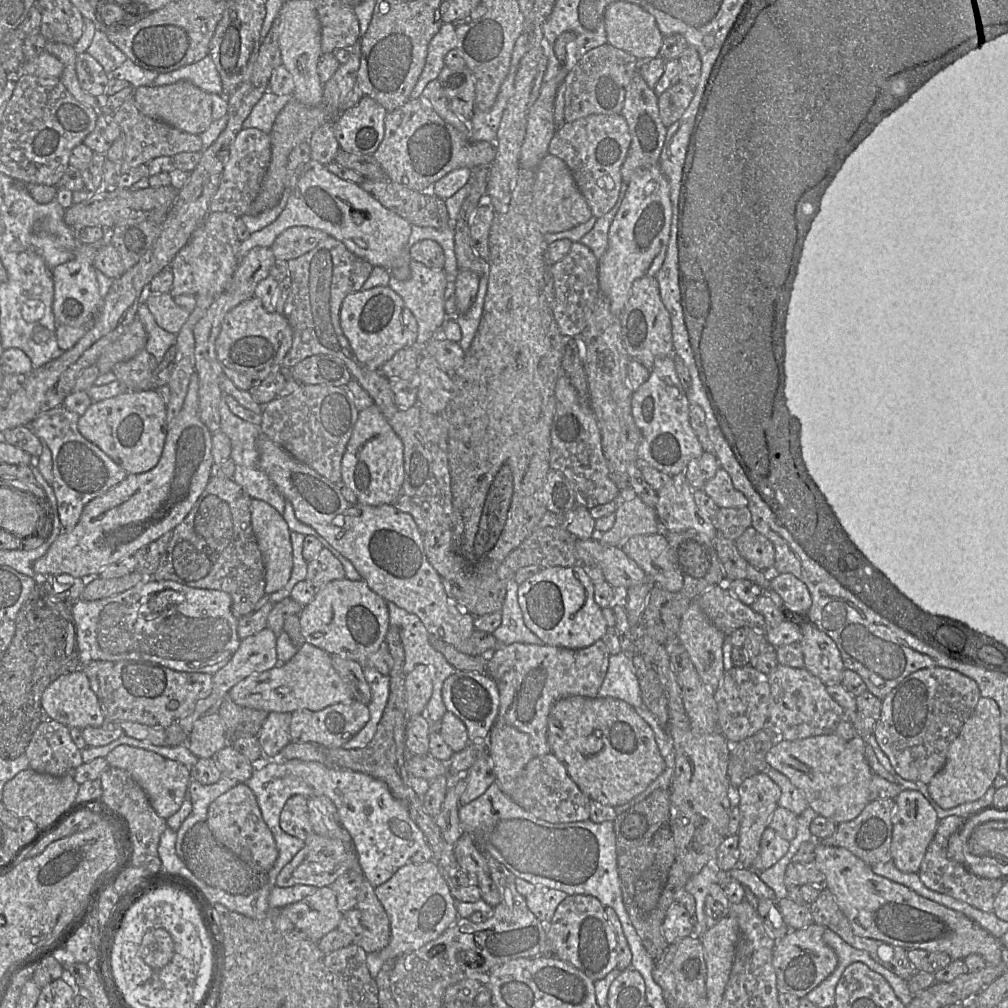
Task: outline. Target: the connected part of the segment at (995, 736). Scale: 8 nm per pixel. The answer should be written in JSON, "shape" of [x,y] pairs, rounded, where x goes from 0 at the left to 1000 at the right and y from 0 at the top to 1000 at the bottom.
{"shape":[[[973,690],[965,707],[956,716],[950,730],[942,738],[937,761],[920,778],[923,790],[936,803],[943,803],[972,793],[985,779],[991,768],[993,743],[991,701],[984,692]]]}

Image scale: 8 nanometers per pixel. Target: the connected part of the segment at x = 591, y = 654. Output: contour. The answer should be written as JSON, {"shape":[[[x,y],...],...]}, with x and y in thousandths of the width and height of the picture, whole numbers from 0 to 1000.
{"shape":[[[597,635],[577,644],[519,638],[494,641],[482,655],[482,668],[495,684],[495,706],[492,716],[521,727],[529,751],[546,747],[543,715],[548,699],[566,690],[592,691],[603,664],[604,651]]]}

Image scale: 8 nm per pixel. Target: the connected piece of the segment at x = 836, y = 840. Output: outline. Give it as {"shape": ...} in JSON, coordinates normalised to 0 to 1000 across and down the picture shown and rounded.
{"shape":[[[887,793],[863,795],[846,813],[830,817],[829,824],[814,834],[816,837],[842,843],[861,859],[884,854],[885,811],[888,805]]]}

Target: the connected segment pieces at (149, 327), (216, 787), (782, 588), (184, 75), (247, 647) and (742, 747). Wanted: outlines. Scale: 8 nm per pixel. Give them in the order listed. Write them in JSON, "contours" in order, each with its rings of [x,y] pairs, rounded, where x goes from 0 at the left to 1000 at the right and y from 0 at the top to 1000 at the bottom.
{"contours":[[[[138,301],[136,314],[146,329],[147,335],[144,345],[159,360],[167,346],[175,341],[176,332],[163,327],[155,320],[146,301]]],[[[219,771],[216,776],[209,779],[201,779],[192,773],[188,774],[187,785],[189,790],[190,805],[176,824],[175,833],[175,846],[181,854],[180,839],[185,826],[194,816],[205,814],[206,802],[208,798],[236,777],[237,776],[233,773],[222,771]]],[[[774,568],[764,575],[765,586],[772,589],[783,608],[801,608],[806,593],[800,579],[784,568]]],[[[208,56],[180,66],[168,72],[159,72],[152,81],[152,85],[162,85],[185,79],[207,93],[221,94],[218,74]]],[[[265,622],[239,635],[235,646],[229,654],[211,670],[211,683],[208,689],[199,694],[190,706],[176,715],[181,724],[188,729],[195,713],[204,707],[214,707],[218,696],[225,690],[227,685],[237,676],[250,669],[259,668],[275,661],[277,658],[275,654],[274,637],[275,631]]],[[[755,724],[731,737],[725,737],[722,756],[722,772],[726,785],[743,771],[760,766],[764,761],[760,748],[769,738],[770,732]]]]}

